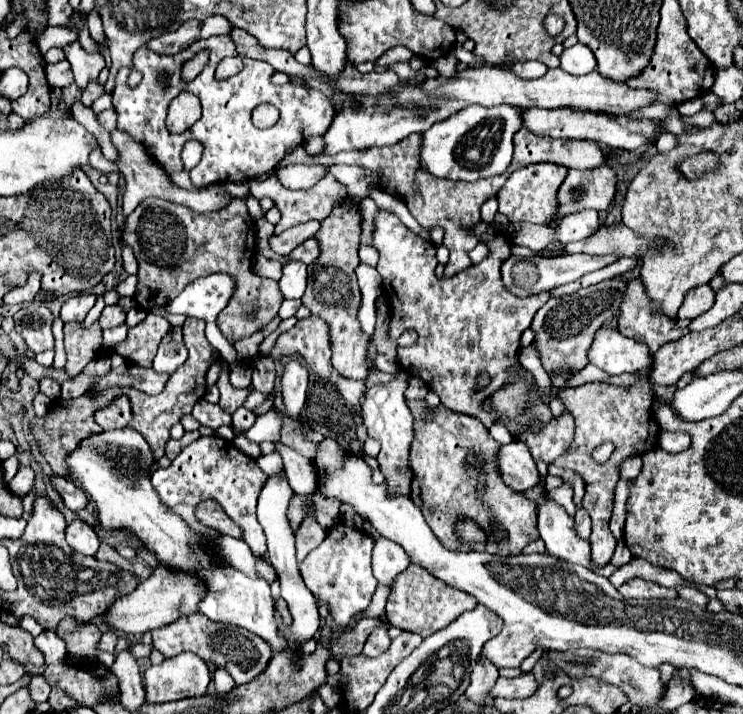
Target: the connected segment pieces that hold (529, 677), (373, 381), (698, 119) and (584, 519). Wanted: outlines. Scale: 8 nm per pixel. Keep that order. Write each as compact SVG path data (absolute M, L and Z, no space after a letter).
M522 674L518 678L498 678L496 686L492 688L492 696L502 698L528 698L538 690L538 682L534 674Z
M374 368L370 370L369 375L365 380L365 385L369 389L377 384L389 382L390 380L392 380L392 378L394 378L394 376L395 374L382 372L377 368Z
M705 110L690 117L681 116L681 120L686 124L698 125L701 128L710 127L717 122L713 113Z
M576 510L576 520L574 520L574 530L580 538L588 540L590 538L590 518L588 518L588 512L586 510Z

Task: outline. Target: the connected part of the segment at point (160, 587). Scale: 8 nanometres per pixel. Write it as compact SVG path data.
M158 564L152 570L150 578L140 582L138 588L132 594L116 600L116 604L106 614L106 624L110 628L122 630L130 636L144 634L148 630L154 630L154 628L170 624L170 622L176 622L182 616L190 616L190 614L198 612L198 604L202 602L206 590L208 588L206 588L204 580L200 580L196 576L190 576L190 574L184 574L184 572L178 574L178 572L170 570L168 566Z

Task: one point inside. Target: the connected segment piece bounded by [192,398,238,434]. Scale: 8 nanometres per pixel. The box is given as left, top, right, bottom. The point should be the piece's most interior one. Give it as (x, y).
(207, 414)

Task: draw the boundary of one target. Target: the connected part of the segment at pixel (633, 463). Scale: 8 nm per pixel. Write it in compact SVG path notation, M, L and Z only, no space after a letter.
M631 456L620 466L620 479L634 479L642 470L641 456Z

